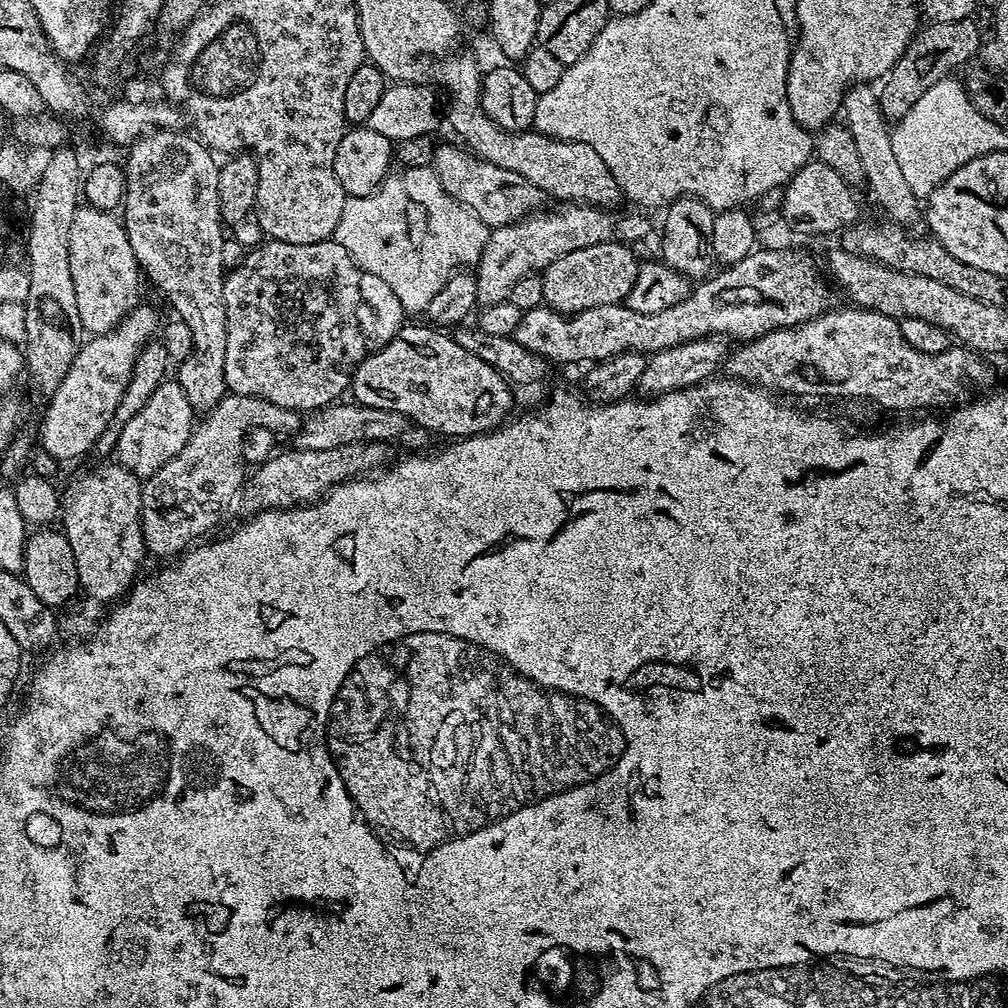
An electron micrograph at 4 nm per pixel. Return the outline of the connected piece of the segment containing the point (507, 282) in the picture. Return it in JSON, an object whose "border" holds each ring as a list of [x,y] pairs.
{"border":[[[564,202],[556,206],[553,212],[539,212],[489,231],[486,246],[474,266],[476,298],[481,305],[505,303],[510,290],[514,290],[518,283],[518,278],[543,273],[544,269],[550,266],[550,262],[558,262],[558,258],[562,258],[562,254],[570,254],[570,250],[598,246],[615,236],[624,242],[644,240],[648,236],[648,220],[639,216],[644,215],[639,211],[615,220],[613,213],[607,208]]]}

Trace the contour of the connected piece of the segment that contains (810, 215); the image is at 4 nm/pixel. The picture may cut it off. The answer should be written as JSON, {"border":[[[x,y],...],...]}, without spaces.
{"border":[[[819,162],[803,164],[782,189],[782,215],[784,220],[796,232],[805,232],[808,236],[820,236],[823,232],[839,233],[849,224],[857,223],[856,196],[853,185],[843,180],[837,172],[830,170],[830,166]]]}

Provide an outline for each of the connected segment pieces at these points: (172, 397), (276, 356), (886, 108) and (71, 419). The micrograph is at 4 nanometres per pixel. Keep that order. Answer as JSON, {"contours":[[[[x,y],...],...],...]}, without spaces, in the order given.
{"contours":[[[[165,379],[154,390],[154,394],[150,394],[146,406],[142,406],[142,410],[138,410],[138,414],[134,414],[134,418],[130,418],[130,422],[120,429],[114,449],[115,459],[138,477],[153,476],[158,469],[166,466],[166,462],[170,462],[170,458],[174,458],[174,454],[178,454],[178,450],[182,450],[182,446],[186,446],[192,437],[193,427],[194,413],[190,402],[186,402],[182,386],[175,379]]],[[[329,238],[313,244],[291,244],[281,240],[269,239],[268,244],[260,244],[253,252],[244,256],[244,261],[236,269],[229,271],[224,278],[224,305],[226,306],[226,378],[228,392],[233,396],[253,396],[266,402],[274,402],[274,406],[286,406],[301,414],[312,414],[317,410],[335,405],[340,396],[349,391],[352,374],[356,367],[370,354],[382,350],[405,327],[406,313],[398,294],[378,278],[378,274],[370,274],[359,268],[354,258],[335,238]]],[[[975,19],[962,22],[929,23],[928,28],[921,27],[912,37],[910,46],[902,54],[899,62],[893,66],[886,79],[879,85],[880,113],[888,122],[906,118],[910,114],[910,106],[930,90],[940,80],[947,80],[959,64],[964,64],[972,55],[979,53],[982,48],[980,28]]],[[[137,303],[114,330],[93,335],[81,343],[70,370],[66,370],[66,378],[62,378],[58,390],[47,401],[39,447],[55,460],[76,460],[91,453],[100,435],[111,424],[112,415],[118,410],[118,402],[132,377],[136,355],[158,332],[156,312],[144,303]]]]}

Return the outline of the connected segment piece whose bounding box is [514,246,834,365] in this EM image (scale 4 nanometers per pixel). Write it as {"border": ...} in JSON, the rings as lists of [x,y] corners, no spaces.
{"border":[[[760,246],[752,251],[749,256],[742,258],[742,262],[734,262],[733,264],[727,265],[723,270],[720,270],[720,273],[718,273],[717,276],[715,276],[715,274],[709,275],[707,279],[703,282],[697,283],[695,287],[689,291],[687,299],[667,308],[666,310],[662,310],[661,312],[655,312],[649,316],[646,314],[638,314],[624,302],[618,304],[607,304],[606,306],[594,306],[593,308],[587,308],[581,312],[573,312],[571,314],[556,312],[553,308],[541,306],[521,315],[514,333],[514,339],[522,347],[525,347],[528,352],[538,354],[543,360],[547,360],[553,365],[580,364],[583,360],[588,360],[587,362],[599,362],[602,360],[608,360],[612,356],[621,355],[623,352],[653,354],[655,352],[664,351],[668,347],[678,346],[679,344],[688,343],[691,340],[698,340],[704,337],[729,338],[728,336],[733,336],[733,338],[736,339],[736,342],[747,342],[755,337],[765,336],[766,333],[773,332],[775,328],[795,328],[796,325],[804,324],[807,320],[813,320],[816,316],[821,316],[823,312],[829,311],[834,304],[834,301],[832,301],[833,289],[830,287],[825,273],[821,271],[821,269],[820,272],[816,269],[815,262],[804,252],[795,252],[792,248],[763,248],[763,246]]]}

